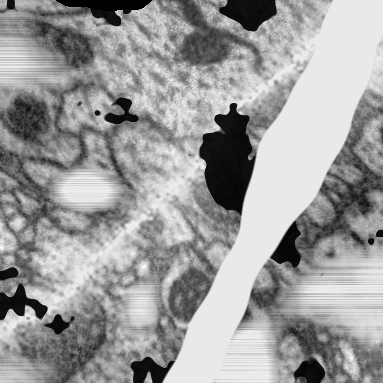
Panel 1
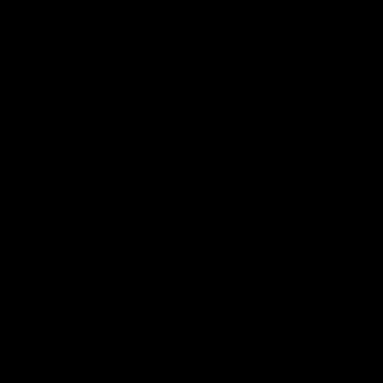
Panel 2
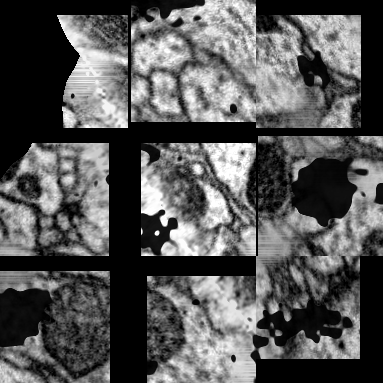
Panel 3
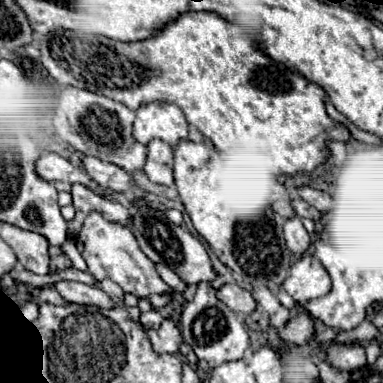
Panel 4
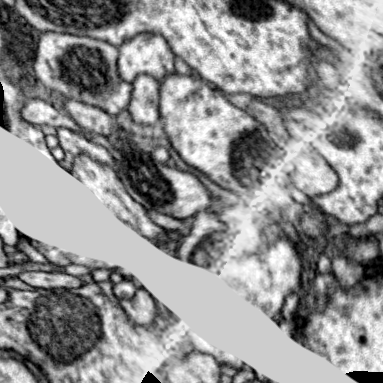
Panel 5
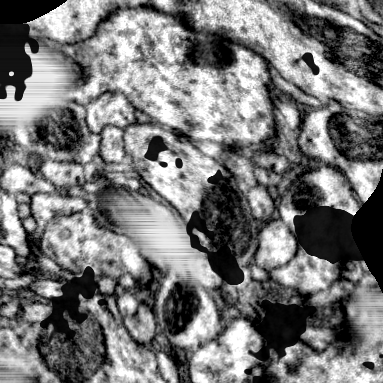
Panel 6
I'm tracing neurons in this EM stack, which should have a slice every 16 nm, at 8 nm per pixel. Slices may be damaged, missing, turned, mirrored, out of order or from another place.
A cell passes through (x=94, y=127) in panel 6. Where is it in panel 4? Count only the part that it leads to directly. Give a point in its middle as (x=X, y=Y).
(x=165, y=122)

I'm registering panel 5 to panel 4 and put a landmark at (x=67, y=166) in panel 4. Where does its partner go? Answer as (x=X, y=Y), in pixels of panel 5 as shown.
(x=52, y=111)

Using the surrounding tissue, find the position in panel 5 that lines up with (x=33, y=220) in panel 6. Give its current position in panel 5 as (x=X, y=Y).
(x=61, y=151)

